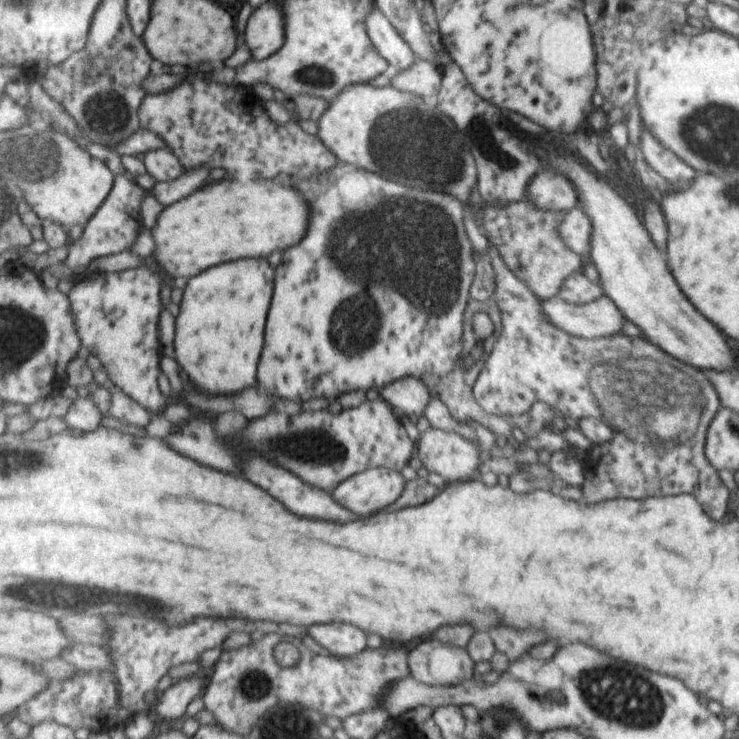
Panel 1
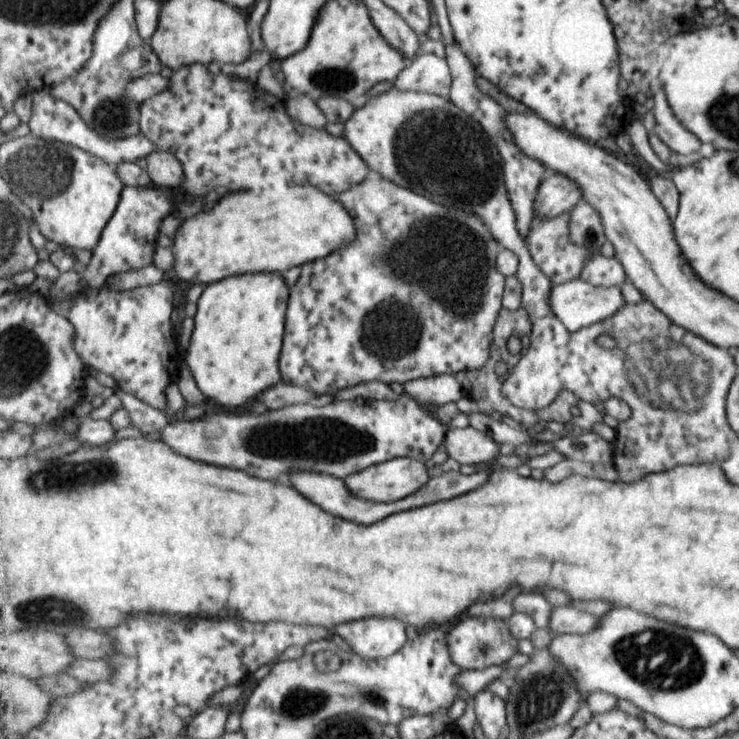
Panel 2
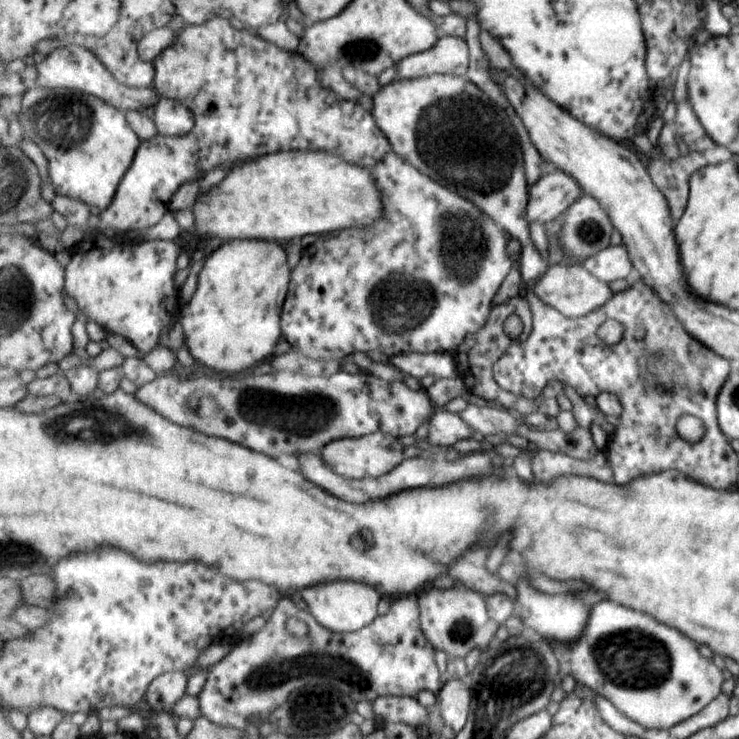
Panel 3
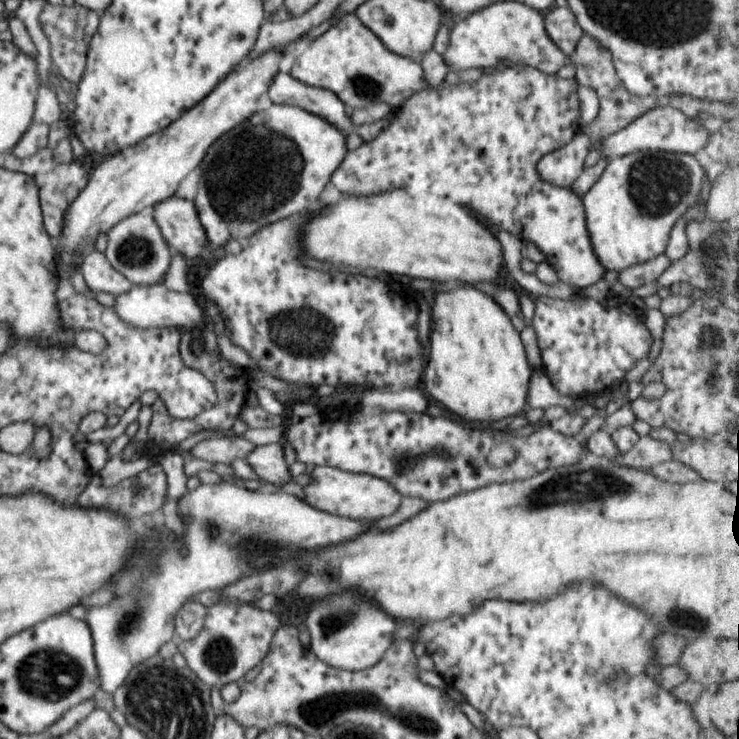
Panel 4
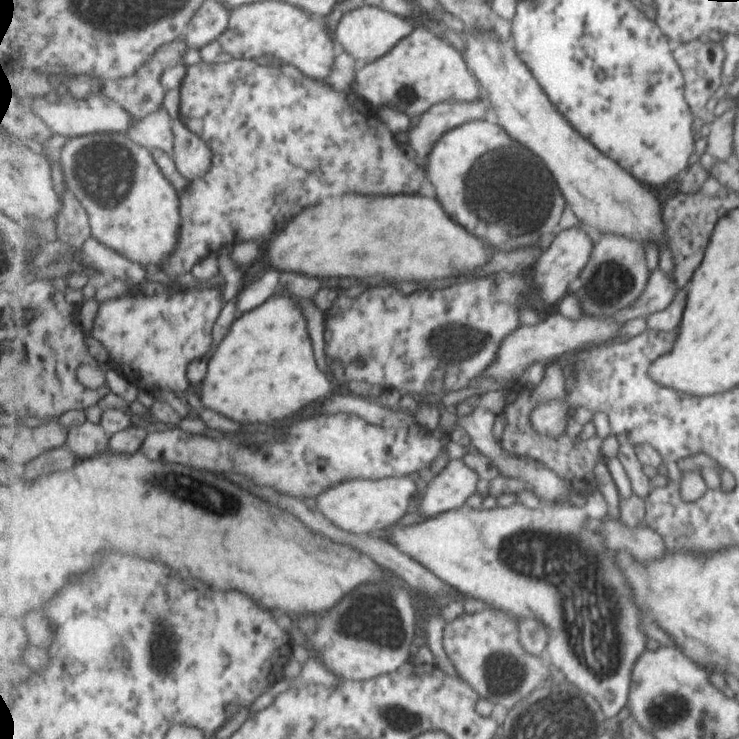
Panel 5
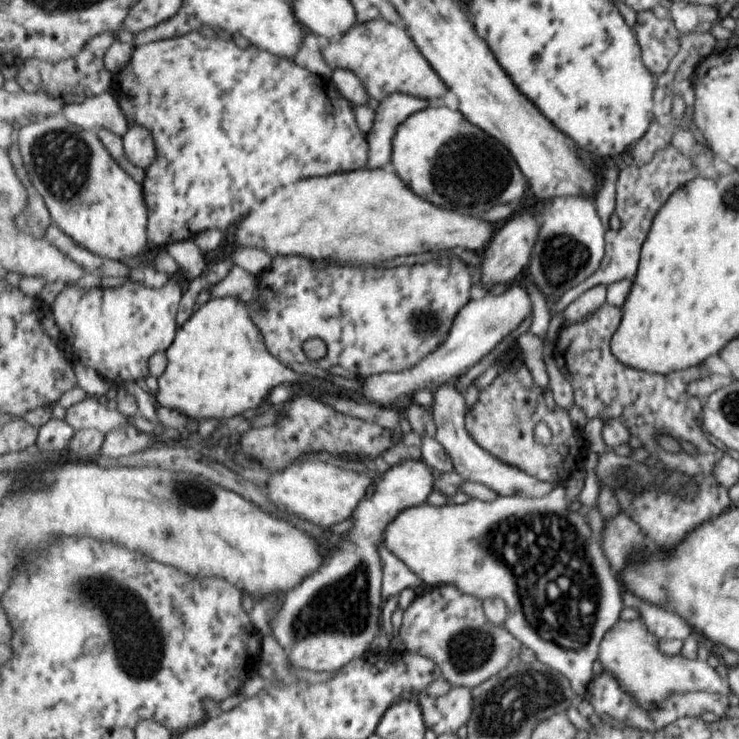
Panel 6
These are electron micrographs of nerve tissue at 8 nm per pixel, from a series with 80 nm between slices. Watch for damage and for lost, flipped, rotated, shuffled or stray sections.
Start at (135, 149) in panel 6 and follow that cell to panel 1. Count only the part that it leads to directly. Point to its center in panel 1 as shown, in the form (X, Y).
(163, 165)

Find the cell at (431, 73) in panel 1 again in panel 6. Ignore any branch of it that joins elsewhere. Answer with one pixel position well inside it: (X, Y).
(391, 114)

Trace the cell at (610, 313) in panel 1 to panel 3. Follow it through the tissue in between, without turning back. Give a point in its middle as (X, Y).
(571, 288)

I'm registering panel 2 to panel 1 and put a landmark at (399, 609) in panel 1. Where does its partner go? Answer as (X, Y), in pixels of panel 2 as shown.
(434, 602)

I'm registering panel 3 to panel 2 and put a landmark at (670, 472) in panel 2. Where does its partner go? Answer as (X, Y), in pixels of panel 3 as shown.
(654, 471)

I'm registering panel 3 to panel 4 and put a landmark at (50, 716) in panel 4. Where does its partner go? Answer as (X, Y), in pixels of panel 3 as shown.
(633, 703)

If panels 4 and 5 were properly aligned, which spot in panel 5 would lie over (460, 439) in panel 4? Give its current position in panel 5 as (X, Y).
(275, 439)

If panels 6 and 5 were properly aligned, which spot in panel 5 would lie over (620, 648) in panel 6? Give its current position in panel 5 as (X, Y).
(657, 682)

